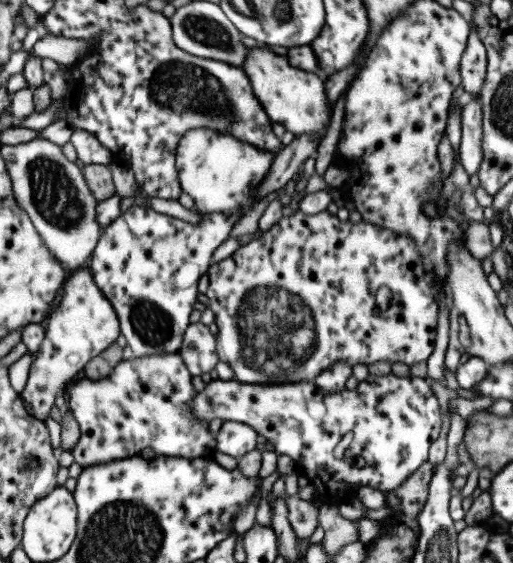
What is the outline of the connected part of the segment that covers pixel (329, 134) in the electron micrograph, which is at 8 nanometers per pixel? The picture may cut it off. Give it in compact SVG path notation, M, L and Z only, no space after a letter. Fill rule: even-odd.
M340 95L340 98L333 106L331 121L326 130L325 136L318 146L318 158L315 163L315 171L320 176L325 175L327 168L332 165L333 155L335 149L337 149L337 143L339 142L340 131L342 130L342 123L344 119L344 107L345 98L344 95Z

